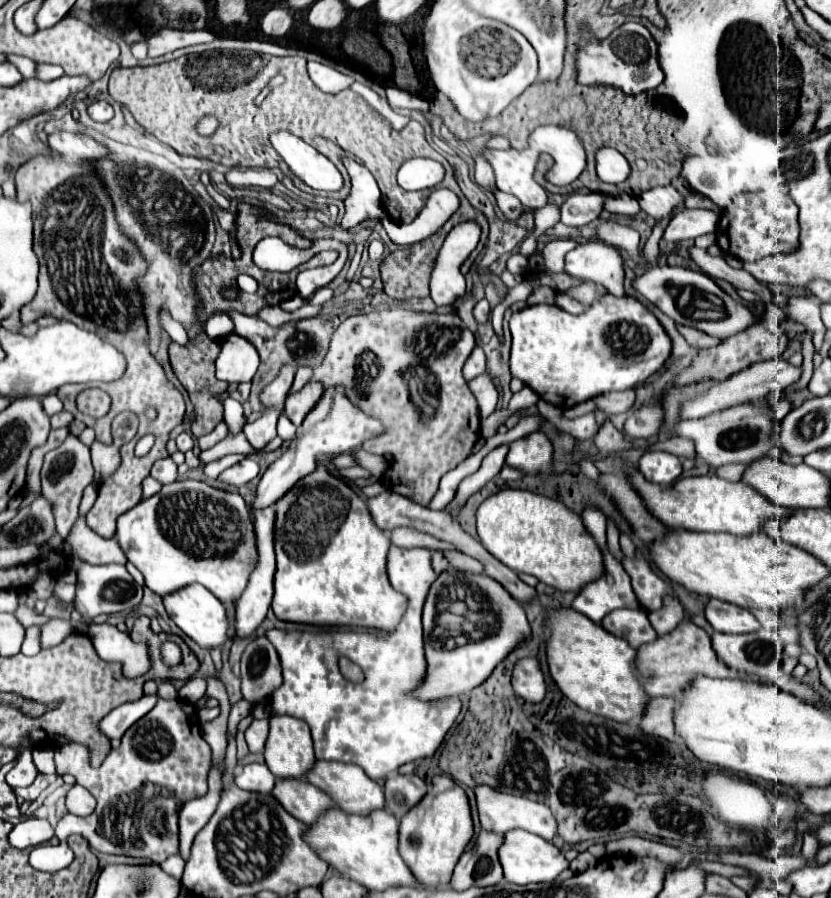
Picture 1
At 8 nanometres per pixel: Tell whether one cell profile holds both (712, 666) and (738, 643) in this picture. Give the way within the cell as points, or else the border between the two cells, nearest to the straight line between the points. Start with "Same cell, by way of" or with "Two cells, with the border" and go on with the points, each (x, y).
Two cells, with the border (710, 634), (713, 650), (716, 651), (721, 662), (724, 662), (725, 666), (728, 666), (731, 670), (740, 671), (741, 674), (749, 675), (751, 678)

